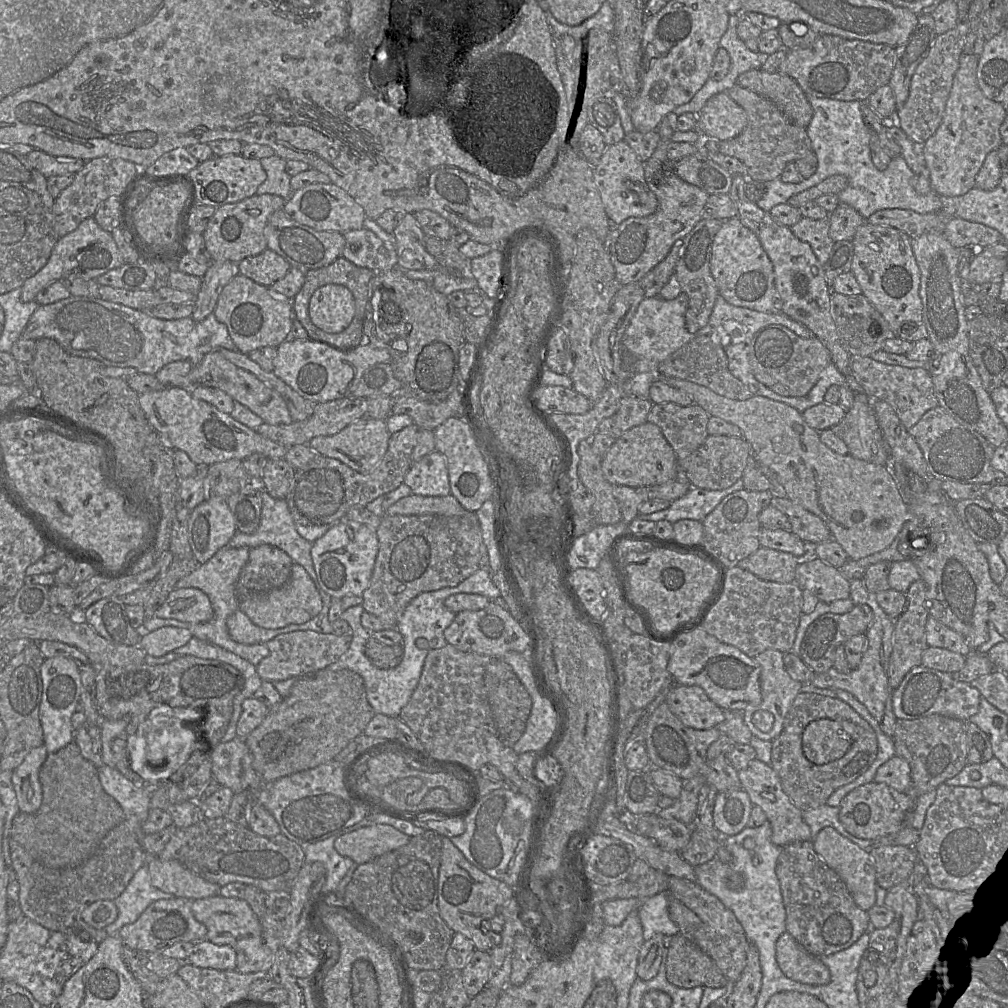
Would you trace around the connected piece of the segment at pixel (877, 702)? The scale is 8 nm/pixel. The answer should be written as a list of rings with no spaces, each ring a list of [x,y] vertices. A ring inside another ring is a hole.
[[[855,579],[850,582],[850,599],[855,605],[867,605],[873,613],[873,620],[865,632],[866,650],[860,665],[847,673],[841,673],[834,667],[827,672],[815,674],[811,684],[818,688],[830,690],[845,690],[852,694],[859,702],[861,702],[870,714],[878,722],[881,730],[889,737],[893,737],[896,723],[896,716],[892,708],[892,689],[889,687],[888,666],[889,658],[892,652],[892,636],[894,630],[894,622],[884,610],[879,606],[875,597],[876,593],[869,592],[862,579]]]

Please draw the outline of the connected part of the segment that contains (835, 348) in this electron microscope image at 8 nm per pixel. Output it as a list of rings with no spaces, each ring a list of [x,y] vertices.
[[[734,175],[728,195],[737,207],[738,219],[758,237],[773,264],[774,285],[777,290],[780,313],[804,325],[812,336],[822,341],[831,355],[831,362],[846,377],[849,388],[854,393],[862,392],[851,372],[851,355],[833,321],[830,309],[832,290],[826,280],[823,265],[819,263],[811,246],[799,240],[790,227],[776,223],[769,212],[759,208],[755,202],[747,198],[745,193],[747,180],[745,175]]]

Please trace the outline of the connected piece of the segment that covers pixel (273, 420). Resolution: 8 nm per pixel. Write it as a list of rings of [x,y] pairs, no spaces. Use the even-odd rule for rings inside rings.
[[[219,350],[210,351],[198,364],[194,364],[190,373],[183,378],[182,386],[180,387],[192,389],[198,386],[223,390],[268,424],[290,424],[293,421],[285,400],[277,391],[266,385],[251,372],[233,364]]]

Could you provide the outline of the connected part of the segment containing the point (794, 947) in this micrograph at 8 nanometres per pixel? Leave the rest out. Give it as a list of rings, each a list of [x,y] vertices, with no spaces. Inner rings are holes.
[[[788,932],[783,933],[776,942],[776,960],[783,973],[797,982],[825,985],[830,981],[828,967]]]

